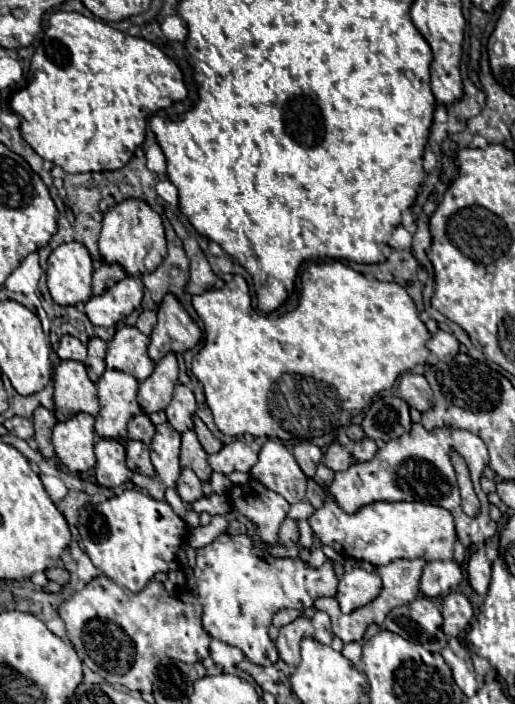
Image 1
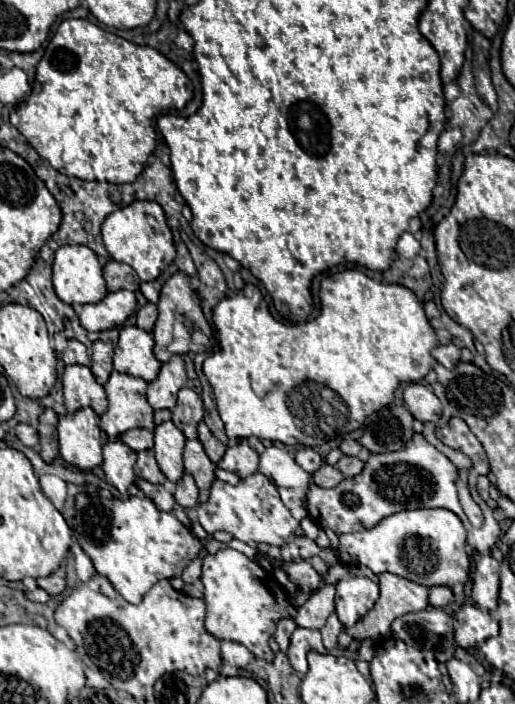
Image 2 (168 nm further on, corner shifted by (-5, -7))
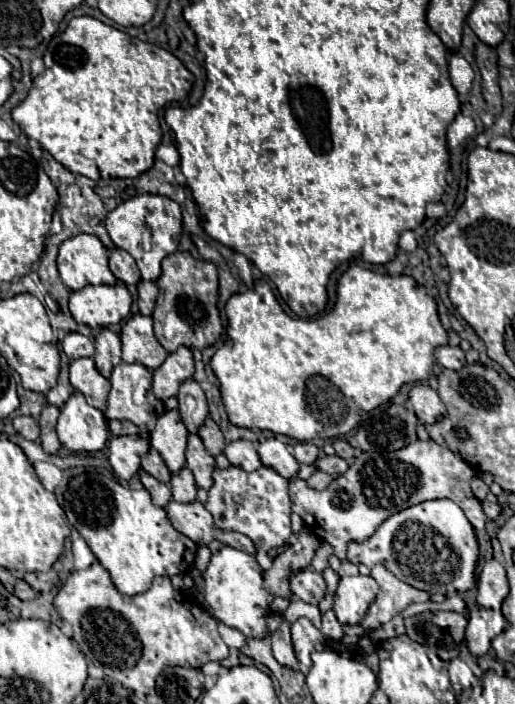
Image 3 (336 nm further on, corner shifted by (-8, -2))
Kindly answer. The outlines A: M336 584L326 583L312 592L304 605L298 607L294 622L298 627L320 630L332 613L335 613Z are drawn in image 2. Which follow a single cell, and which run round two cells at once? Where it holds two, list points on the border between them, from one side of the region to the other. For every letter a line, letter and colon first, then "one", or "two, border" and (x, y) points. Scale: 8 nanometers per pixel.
A: one

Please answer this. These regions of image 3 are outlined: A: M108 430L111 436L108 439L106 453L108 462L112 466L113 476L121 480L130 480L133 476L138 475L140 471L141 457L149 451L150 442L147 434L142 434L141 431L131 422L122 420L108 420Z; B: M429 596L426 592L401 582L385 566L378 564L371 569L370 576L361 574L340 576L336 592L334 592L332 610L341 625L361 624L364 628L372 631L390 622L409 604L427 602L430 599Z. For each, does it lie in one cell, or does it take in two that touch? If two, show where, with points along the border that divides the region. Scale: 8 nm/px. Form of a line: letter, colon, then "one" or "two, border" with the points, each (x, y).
A: two, border (111, 435), (140, 434), (147, 439)
B: two, border (370, 574), (377, 584), (378, 590), (360, 623)

